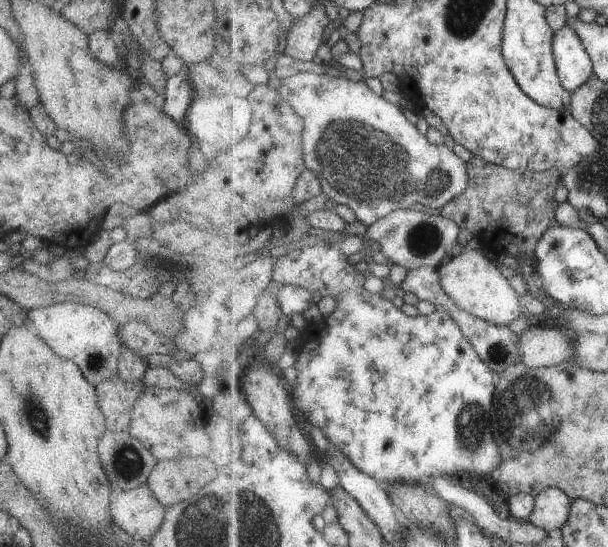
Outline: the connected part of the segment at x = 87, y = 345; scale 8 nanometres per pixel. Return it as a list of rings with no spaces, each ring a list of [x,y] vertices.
[[[62,301],[47,307],[29,309],[29,318],[30,331],[36,334],[40,340],[44,340],[54,354],[58,354],[64,360],[74,362],[82,376],[91,385],[101,384],[104,380],[108,380],[108,378],[112,378],[114,374],[117,374],[116,360],[118,360],[120,344],[122,343],[119,337],[119,326],[98,308],[72,301]]]

